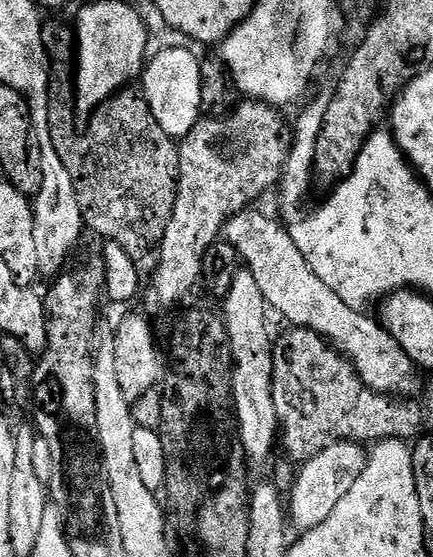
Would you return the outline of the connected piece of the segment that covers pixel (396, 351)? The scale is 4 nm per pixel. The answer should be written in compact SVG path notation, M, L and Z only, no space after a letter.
M244 210L227 222L226 243L239 252L239 259L246 271L257 278L261 294L268 305L275 308L296 328L311 328L318 336L331 341L350 360L355 373L375 392L384 394L411 394L415 388L417 365L389 334L378 319L366 316L366 311L341 302L341 298L313 274L309 262L297 250L293 238L278 219L270 220L263 212Z

